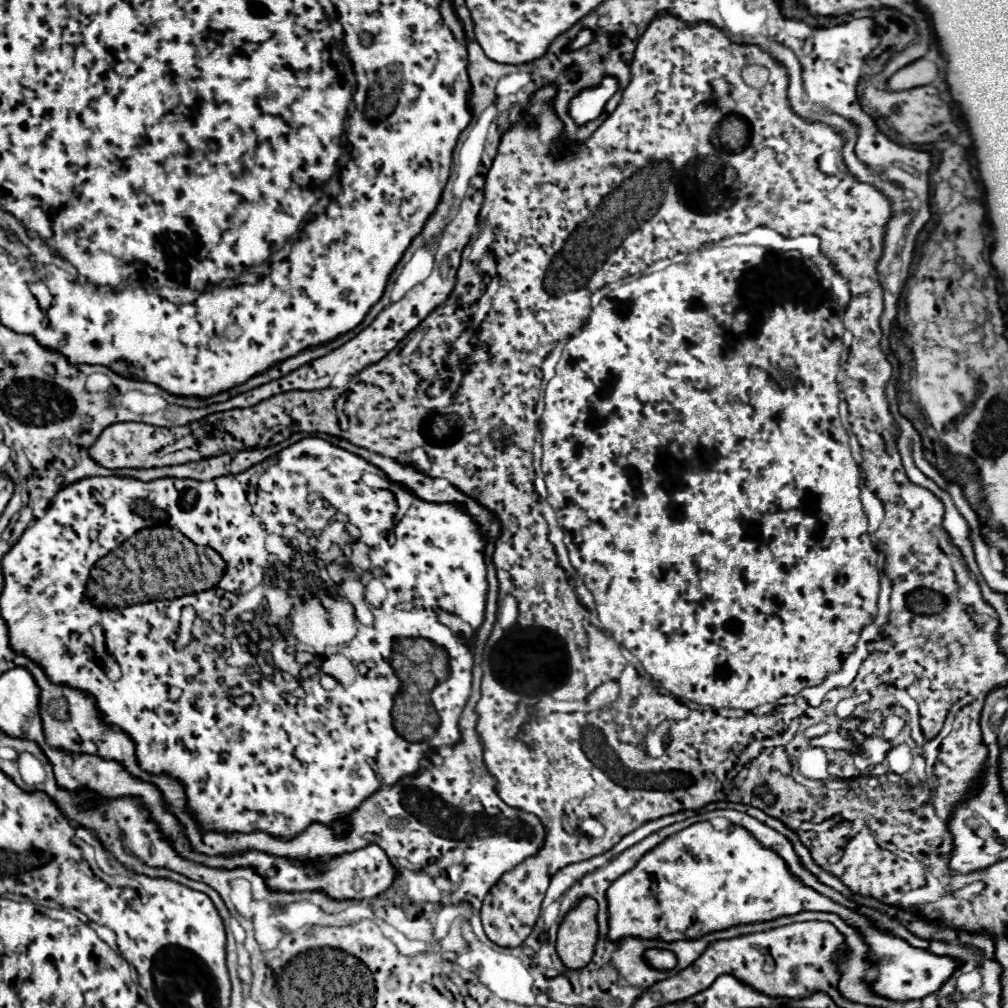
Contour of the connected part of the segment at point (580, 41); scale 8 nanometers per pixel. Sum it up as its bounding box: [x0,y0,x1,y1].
[568,29,594,49]

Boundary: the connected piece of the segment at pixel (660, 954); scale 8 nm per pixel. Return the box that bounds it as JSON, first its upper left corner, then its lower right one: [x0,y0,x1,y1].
[644,949,676,971]

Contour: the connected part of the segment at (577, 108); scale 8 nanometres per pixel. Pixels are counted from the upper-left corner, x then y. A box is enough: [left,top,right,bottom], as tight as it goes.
[570,77,618,125]

